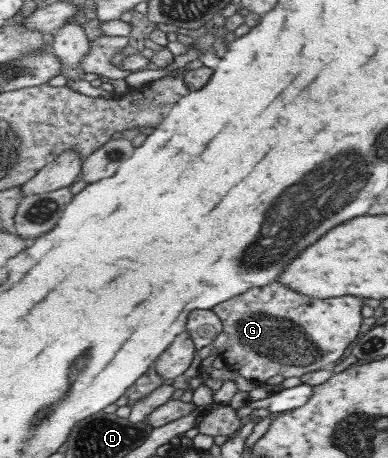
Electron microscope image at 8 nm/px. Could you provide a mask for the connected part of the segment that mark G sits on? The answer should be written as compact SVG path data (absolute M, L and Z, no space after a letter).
M278 281L250 289L210 310L224 326L211 347L227 367L257 382L274 375L300 377L309 371L331 368L365 331L358 297L310 299Z

